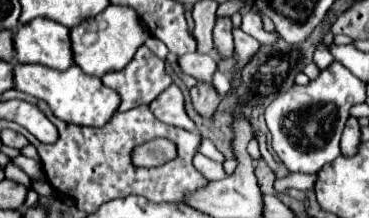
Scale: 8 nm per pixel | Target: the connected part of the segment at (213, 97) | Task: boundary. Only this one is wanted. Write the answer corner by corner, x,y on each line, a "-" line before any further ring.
197,83
193,89
191,89
191,101
193,101
193,107
195,111
205,117
205,119
213,119
217,107
219,107
219,93
211,87
211,85
203,85
203,83

